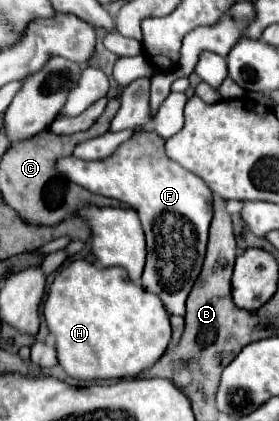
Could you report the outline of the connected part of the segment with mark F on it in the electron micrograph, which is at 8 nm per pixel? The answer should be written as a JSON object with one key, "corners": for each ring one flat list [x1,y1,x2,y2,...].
{"corners":[[154,129,136,133,104,159,82,161,76,157,64,157,56,161,56,173,90,193,122,201,138,213,148,251,142,287,158,295,168,313,184,315,186,297,202,269,208,227,212,221,214,199,204,181,186,169,180,169,180,165,166,157,164,139]]}

